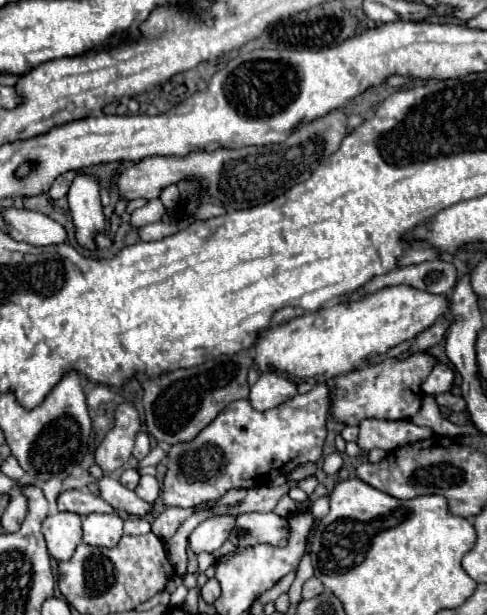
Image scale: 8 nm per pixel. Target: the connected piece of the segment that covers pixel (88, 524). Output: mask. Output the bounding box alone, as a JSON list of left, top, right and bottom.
[82,513,122,547]

